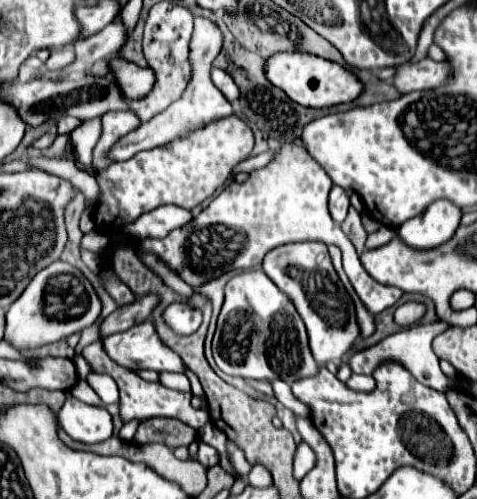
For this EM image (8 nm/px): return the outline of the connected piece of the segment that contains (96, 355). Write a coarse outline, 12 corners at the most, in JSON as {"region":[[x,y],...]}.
{"region":[[101,342],[83,350],[93,372],[109,374],[121,394],[121,418],[177,418],[195,430],[209,414],[191,392],[147,382],[115,364]]}

